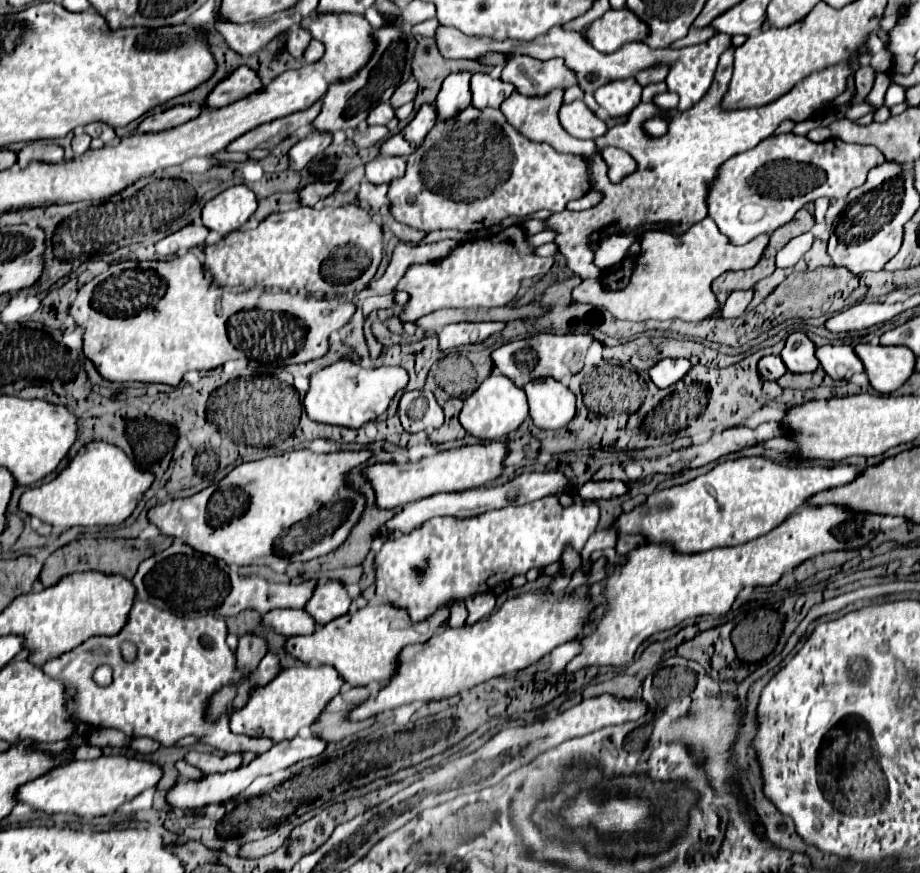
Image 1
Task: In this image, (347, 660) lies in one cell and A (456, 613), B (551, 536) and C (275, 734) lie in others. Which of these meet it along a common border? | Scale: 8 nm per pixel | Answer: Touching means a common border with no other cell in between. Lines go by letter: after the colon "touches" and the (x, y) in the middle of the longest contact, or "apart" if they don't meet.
A: touches (449, 610)
B: touches (408, 613)
C: touches (329, 665)

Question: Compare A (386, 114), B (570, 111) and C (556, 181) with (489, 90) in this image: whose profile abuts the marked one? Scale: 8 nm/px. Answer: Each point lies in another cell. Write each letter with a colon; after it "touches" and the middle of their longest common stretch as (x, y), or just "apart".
A: apart
B: apart
C: touches (484, 108)

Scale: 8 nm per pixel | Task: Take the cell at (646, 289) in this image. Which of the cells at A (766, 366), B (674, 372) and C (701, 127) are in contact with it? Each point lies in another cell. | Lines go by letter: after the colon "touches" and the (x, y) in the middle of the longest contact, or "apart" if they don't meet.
A: apart
B: apart
C: touches (688, 227)

